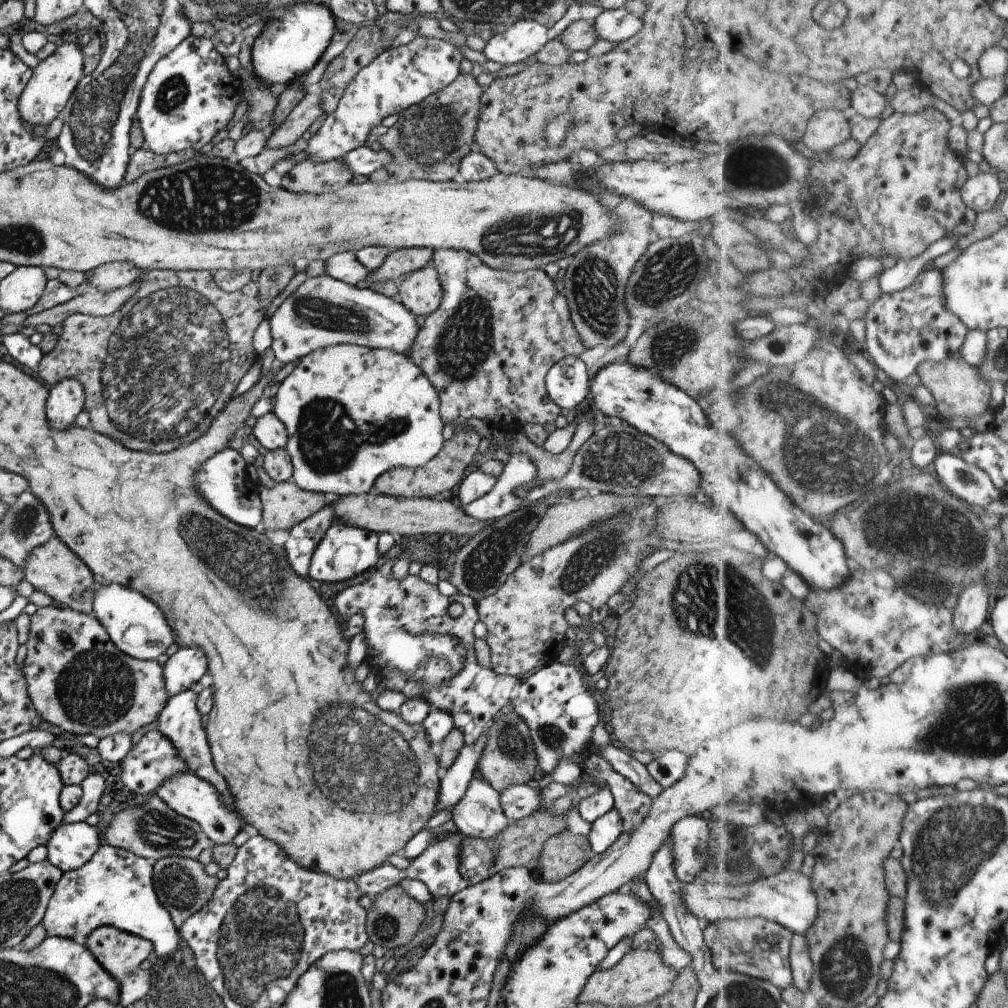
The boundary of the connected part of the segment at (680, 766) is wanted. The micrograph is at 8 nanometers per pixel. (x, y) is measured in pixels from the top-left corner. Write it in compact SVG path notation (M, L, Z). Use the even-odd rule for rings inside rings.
M674 749L656 756L647 764L647 769L652 778L667 789L686 774L688 761L689 757Z

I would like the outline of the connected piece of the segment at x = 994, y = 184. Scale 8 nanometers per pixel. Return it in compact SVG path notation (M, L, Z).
M980 172L966 183L964 200L977 213L988 212L996 209L996 204L1005 191L1006 188L996 172Z

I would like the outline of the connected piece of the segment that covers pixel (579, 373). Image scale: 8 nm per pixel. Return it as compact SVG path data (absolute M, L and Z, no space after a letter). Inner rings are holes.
M578 356L559 360L545 376L549 397L561 408L576 408L589 397L591 378L586 363Z

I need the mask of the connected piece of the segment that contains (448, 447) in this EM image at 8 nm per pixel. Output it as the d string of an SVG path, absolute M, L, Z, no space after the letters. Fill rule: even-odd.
M463 428L458 434L444 441L442 450L431 458L425 465L416 468L396 467L383 472L374 484L382 495L392 495L393 497L406 497L409 499L434 496L438 492L445 496L452 496L458 484L464 478L463 474L474 454L478 452L481 436L477 431L470 428Z

